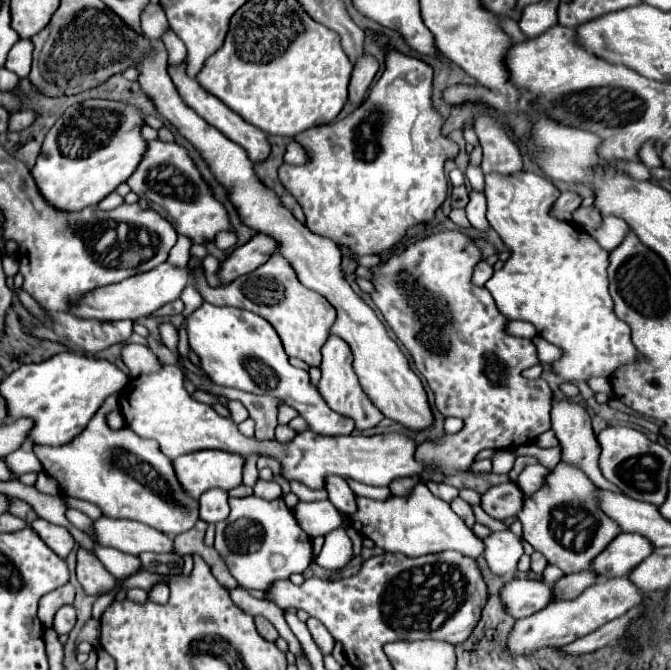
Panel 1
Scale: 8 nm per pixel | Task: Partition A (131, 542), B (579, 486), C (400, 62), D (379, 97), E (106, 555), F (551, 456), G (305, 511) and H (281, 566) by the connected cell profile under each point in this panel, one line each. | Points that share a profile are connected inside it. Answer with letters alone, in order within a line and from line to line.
A
B
C D
E
F
G
H

